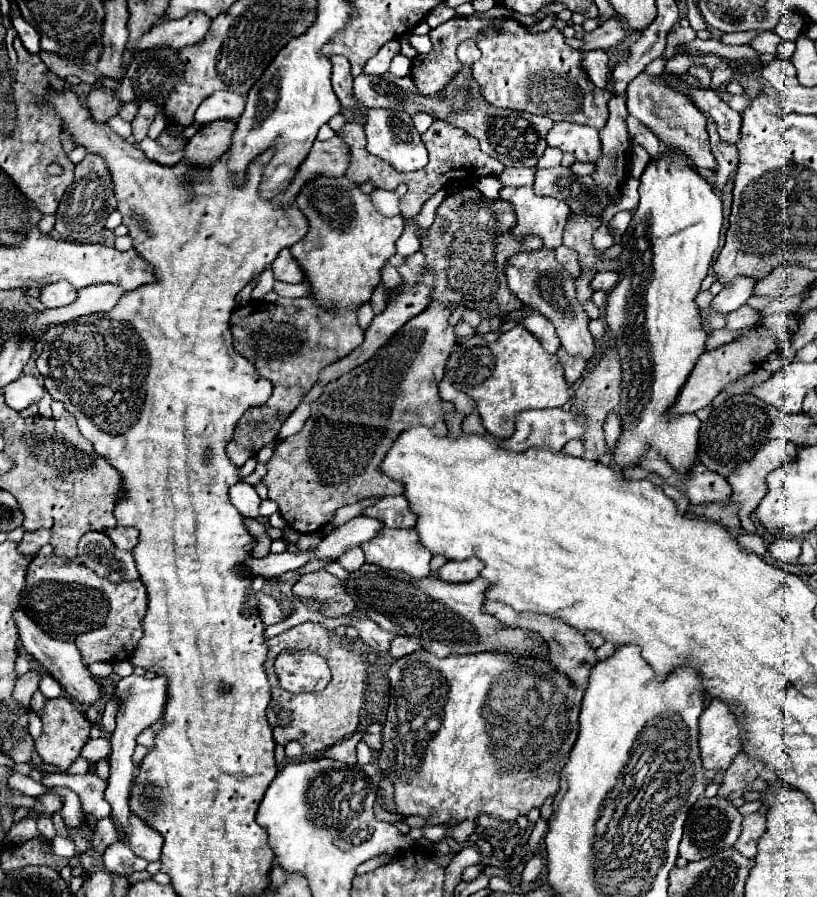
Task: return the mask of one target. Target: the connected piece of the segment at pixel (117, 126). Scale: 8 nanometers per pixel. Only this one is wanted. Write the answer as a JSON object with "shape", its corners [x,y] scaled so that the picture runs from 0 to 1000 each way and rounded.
{"shape":[[[142,128],[142,130],[137,130],[137,133],[132,135],[132,139],[135,139],[135,144],[137,144],[137,146],[142,146],[142,148],[144,148],[144,151],[149,151],[151,154],[155,154],[162,151],[160,137],[154,137],[154,135],[152,135],[152,133],[147,133],[144,128]]]}

